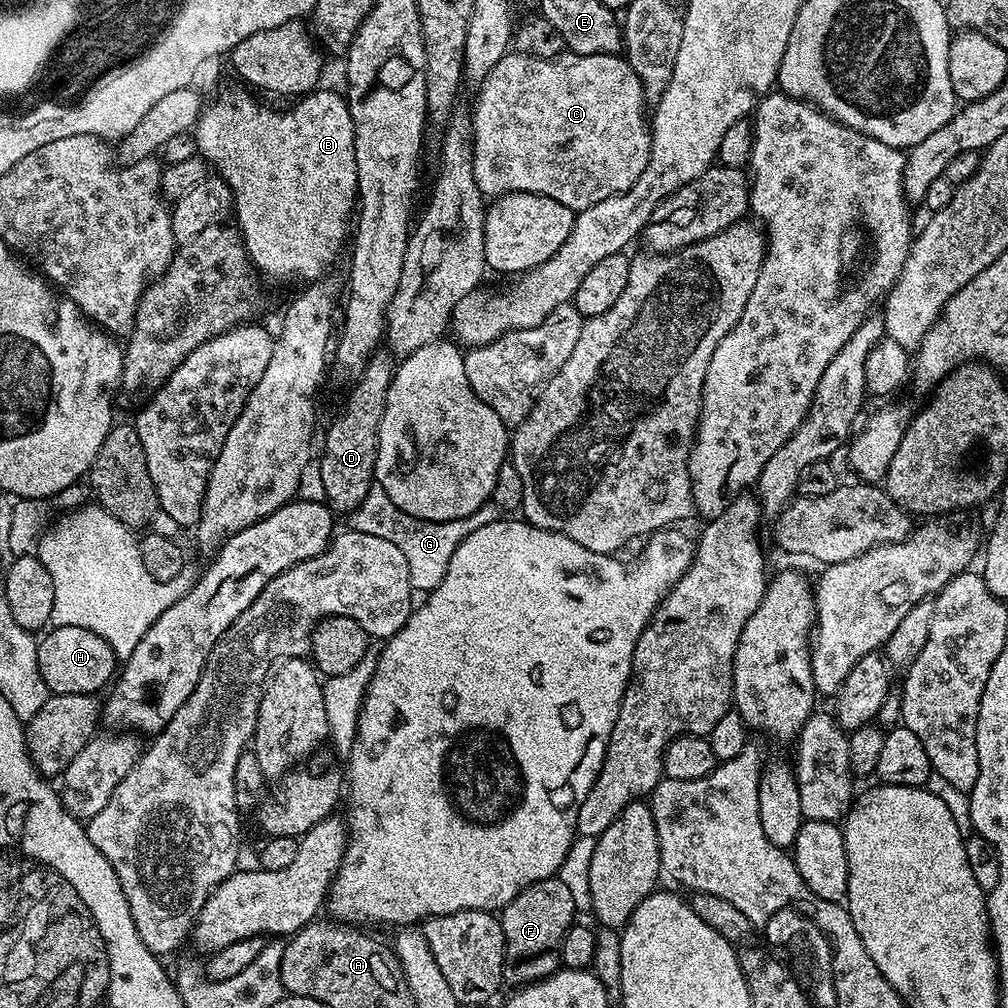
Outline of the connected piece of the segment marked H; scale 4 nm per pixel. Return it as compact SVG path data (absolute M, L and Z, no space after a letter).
M55 626L45 631L39 637L36 653L42 682L48 687L49 693L58 696L62 694L90 696L99 693L99 688L109 687L110 681L118 672L116 655L106 642L106 638L82 626Z

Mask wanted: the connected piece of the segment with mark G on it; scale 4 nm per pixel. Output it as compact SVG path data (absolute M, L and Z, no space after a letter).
M374 486L347 517L347 527L354 532L374 534L378 538L386 538L386 542L394 542L394 546L398 546L398 550L402 550L402 554L406 557L406 566L410 566L412 587L429 593L442 582L446 566L450 566L450 558L454 558L454 550L458 550L460 543L470 534L474 534L478 526L486 526L497 518L498 509L491 502L483 504L481 508L474 510L474 514L461 520L434 522L414 518L406 514L406 510L398 510L398 506L390 502L390 494L386 494L386 490Z

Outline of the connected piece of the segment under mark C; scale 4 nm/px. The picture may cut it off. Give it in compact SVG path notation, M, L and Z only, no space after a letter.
M509 54L490 70L490 74L479 85L480 94L476 98L476 106L472 111L472 169L474 170L474 182L478 182L478 190L486 198L505 196L511 192L529 192L530 194L542 194L546 198L554 198L554 202L562 202L562 206L571 208L573 213L586 210L594 206L594 202L602 202L602 198L610 198L630 190L634 182L638 182L638 174L646 170L646 162L650 158L650 146L652 145L652 133L646 123L644 107L646 101L642 82L638 74L628 65L623 55L617 54L561 54L554 60L539 60L537 56L523 54Z

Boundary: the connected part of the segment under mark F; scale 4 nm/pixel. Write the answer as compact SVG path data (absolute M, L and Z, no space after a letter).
M559 875L551 876L545 880L539 880L534 882L530 886L526 886L521 890L511 902L505 908L499 909L498 919L502 926L502 934L504 935L504 978L509 985L512 986L523 986L526 984L532 984L535 980L544 980L548 976L551 976L553 972L557 971L561 967L560 963L560 943L562 938L566 934L566 930L571 926L572 923L577 919L578 913L574 906L574 894L570 894L570 889L566 886L566 882L562 882Z

